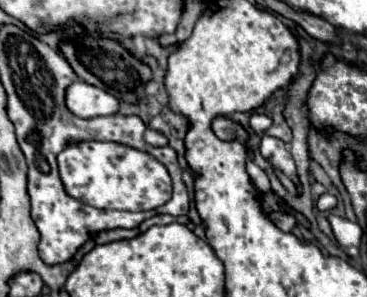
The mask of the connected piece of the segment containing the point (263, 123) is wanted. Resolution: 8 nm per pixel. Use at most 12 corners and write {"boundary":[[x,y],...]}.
{"boundary":[[252,113],[250,128],[261,135],[272,124],[266,114]]}

